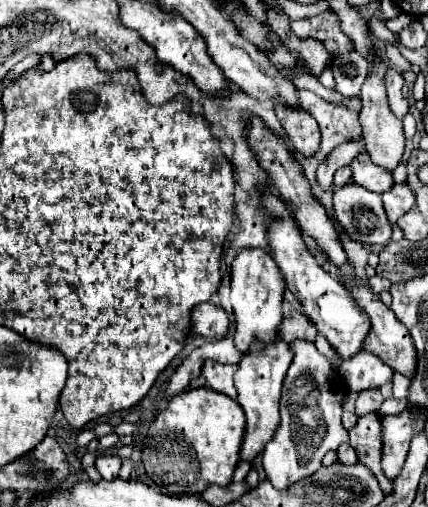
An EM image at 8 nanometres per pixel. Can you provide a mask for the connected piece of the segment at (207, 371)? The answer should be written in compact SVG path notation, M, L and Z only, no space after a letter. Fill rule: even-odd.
M207 361L203 365L201 375L207 379L207 387L211 387L213 391L225 393L229 397L237 397L237 389L233 385L233 375L237 371L237 365L229 365L229 363L215 363L215 361Z

